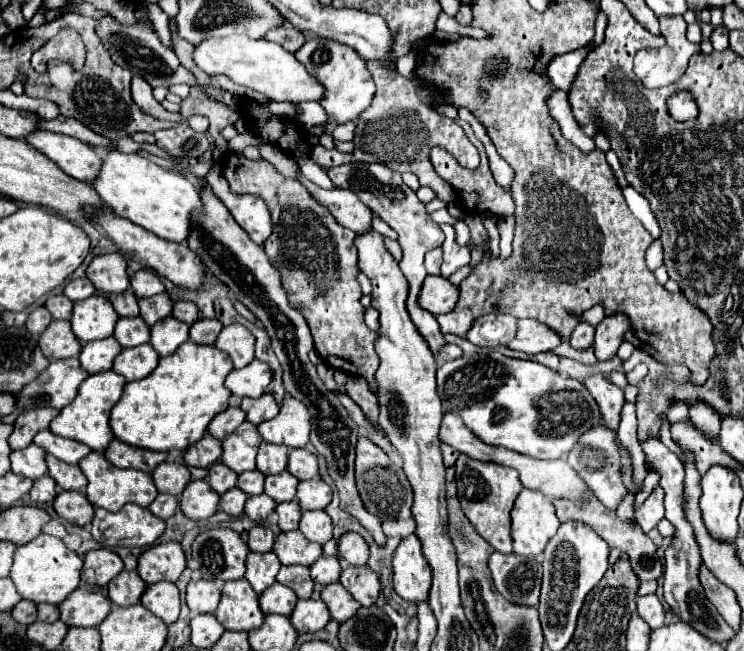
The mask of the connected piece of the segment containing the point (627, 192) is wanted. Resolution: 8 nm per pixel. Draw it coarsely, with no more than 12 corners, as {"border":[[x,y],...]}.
{"border":[[631,185],[623,187],[631,213],[653,237],[661,235],[649,201]]}

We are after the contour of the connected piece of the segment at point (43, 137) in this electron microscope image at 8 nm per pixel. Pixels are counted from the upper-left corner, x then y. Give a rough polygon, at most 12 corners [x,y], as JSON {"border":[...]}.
{"border":[[39,129],[25,141],[67,175],[95,183],[103,159],[75,137]]}

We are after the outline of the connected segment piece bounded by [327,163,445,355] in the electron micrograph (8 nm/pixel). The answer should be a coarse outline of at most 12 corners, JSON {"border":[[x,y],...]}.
{"border":[[349,163],[327,169],[399,233],[407,309],[437,355],[435,315],[419,305],[423,257],[443,231],[397,171]]}

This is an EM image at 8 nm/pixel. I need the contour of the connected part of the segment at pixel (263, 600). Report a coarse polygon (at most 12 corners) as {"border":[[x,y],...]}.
{"border":[[281,583],[259,595],[265,615],[289,617],[297,595]]}

